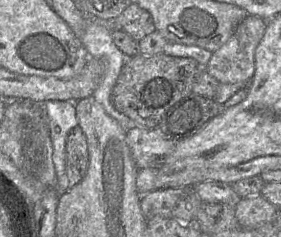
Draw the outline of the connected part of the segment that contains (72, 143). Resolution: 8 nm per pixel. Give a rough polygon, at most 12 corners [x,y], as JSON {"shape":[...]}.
{"shape":[[79,125],[68,134],[65,152],[70,189],[89,163],[87,138]]}

